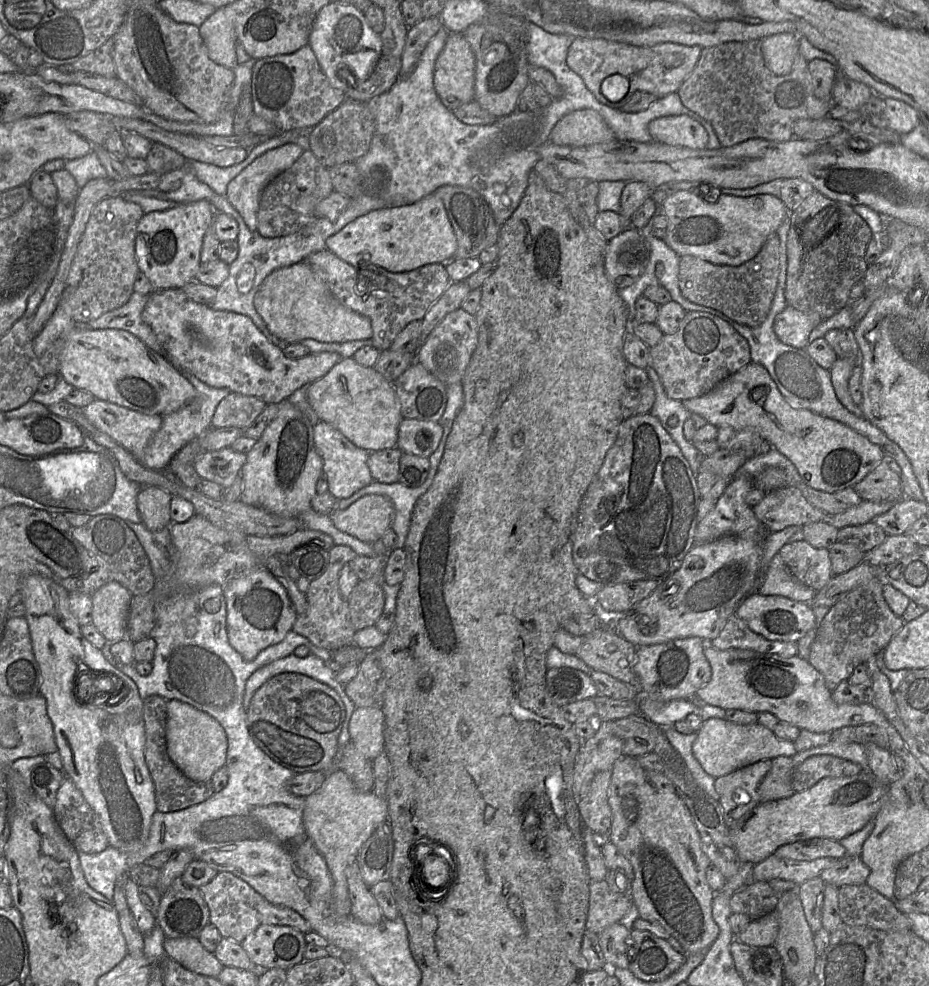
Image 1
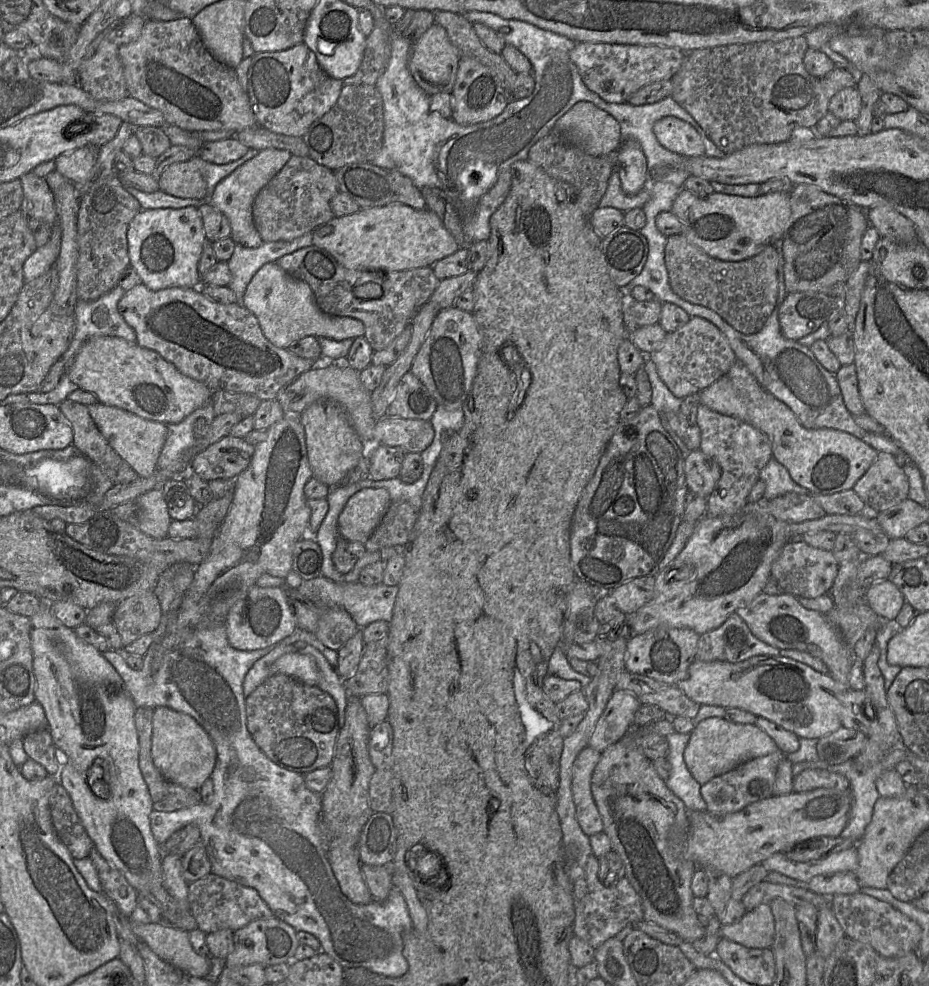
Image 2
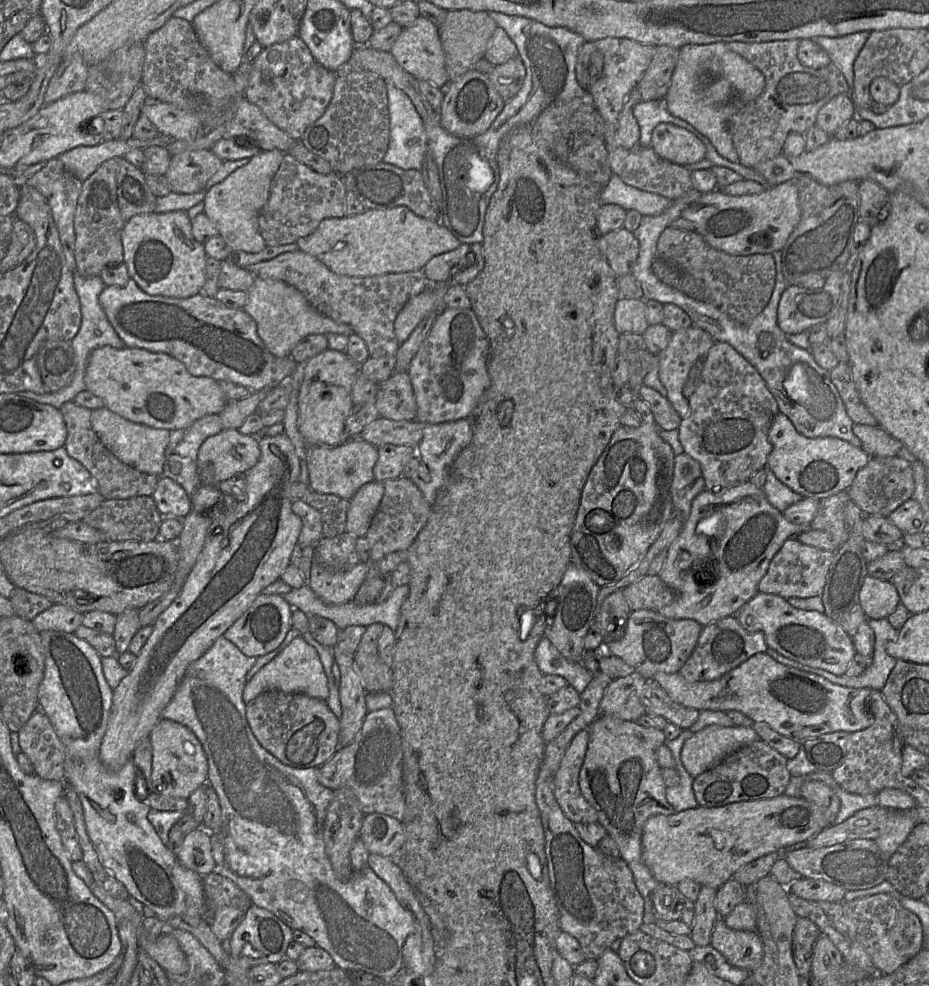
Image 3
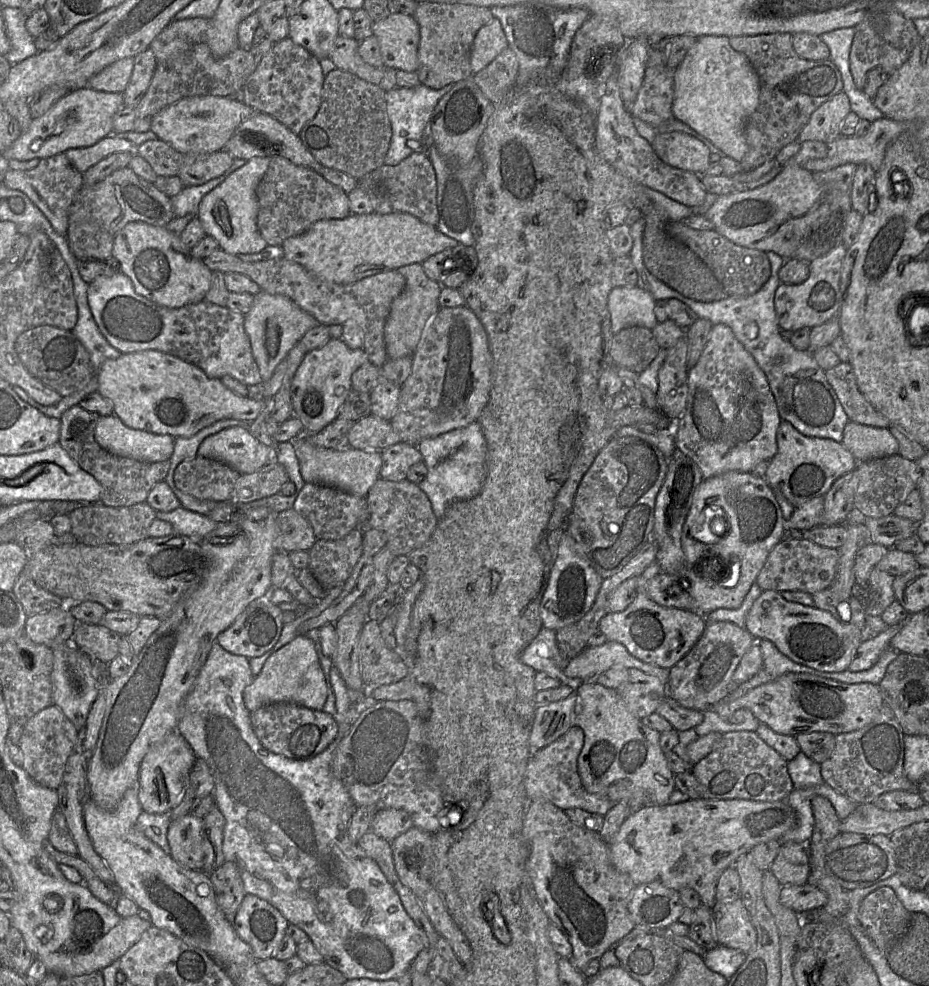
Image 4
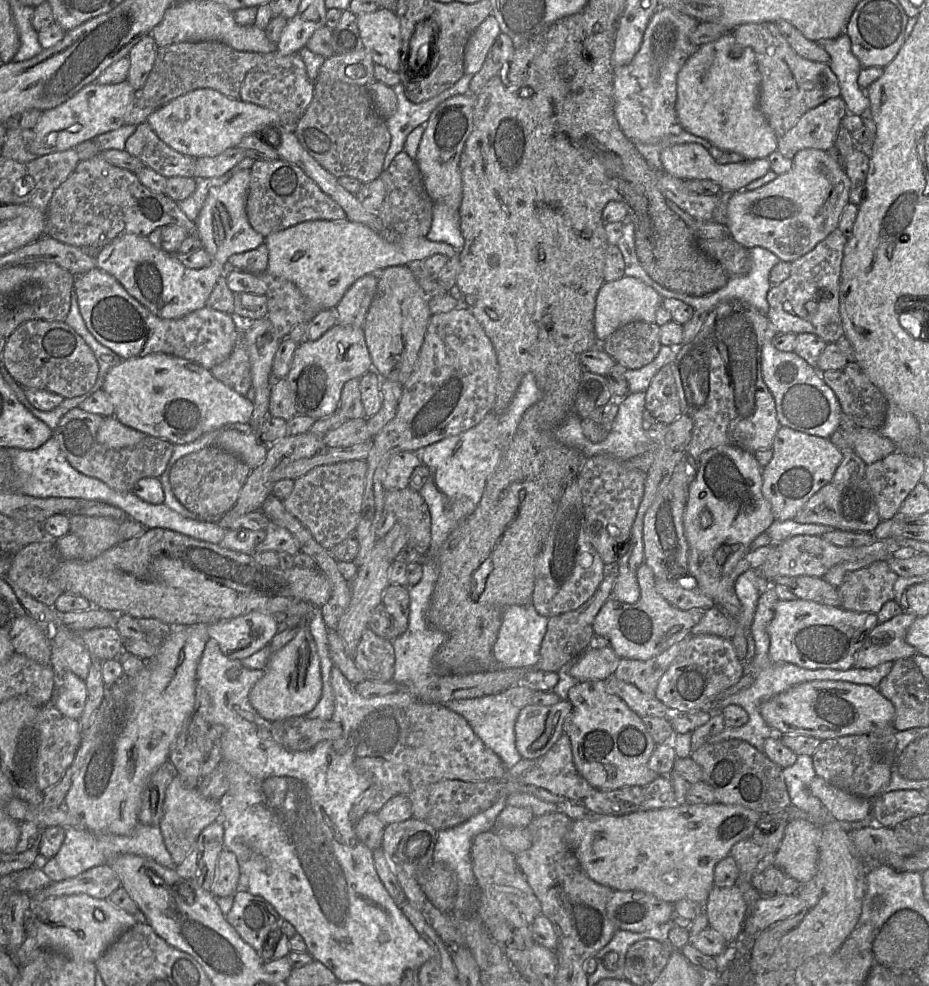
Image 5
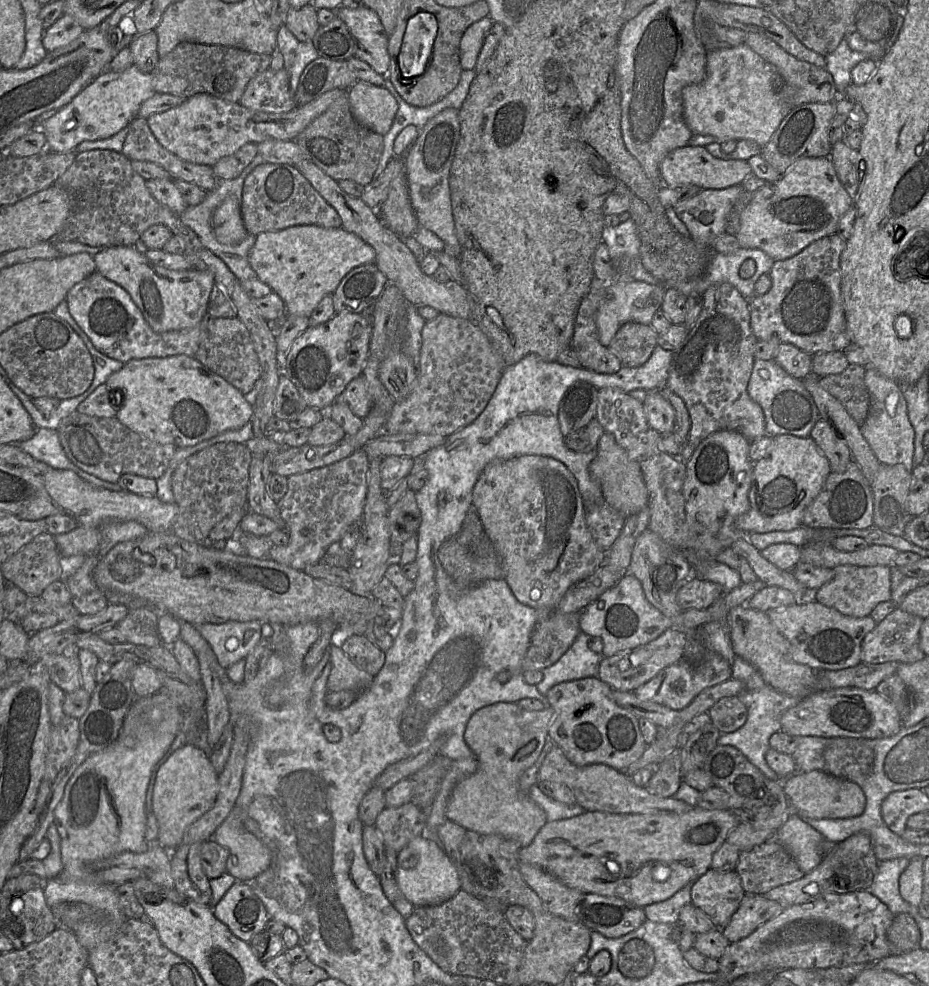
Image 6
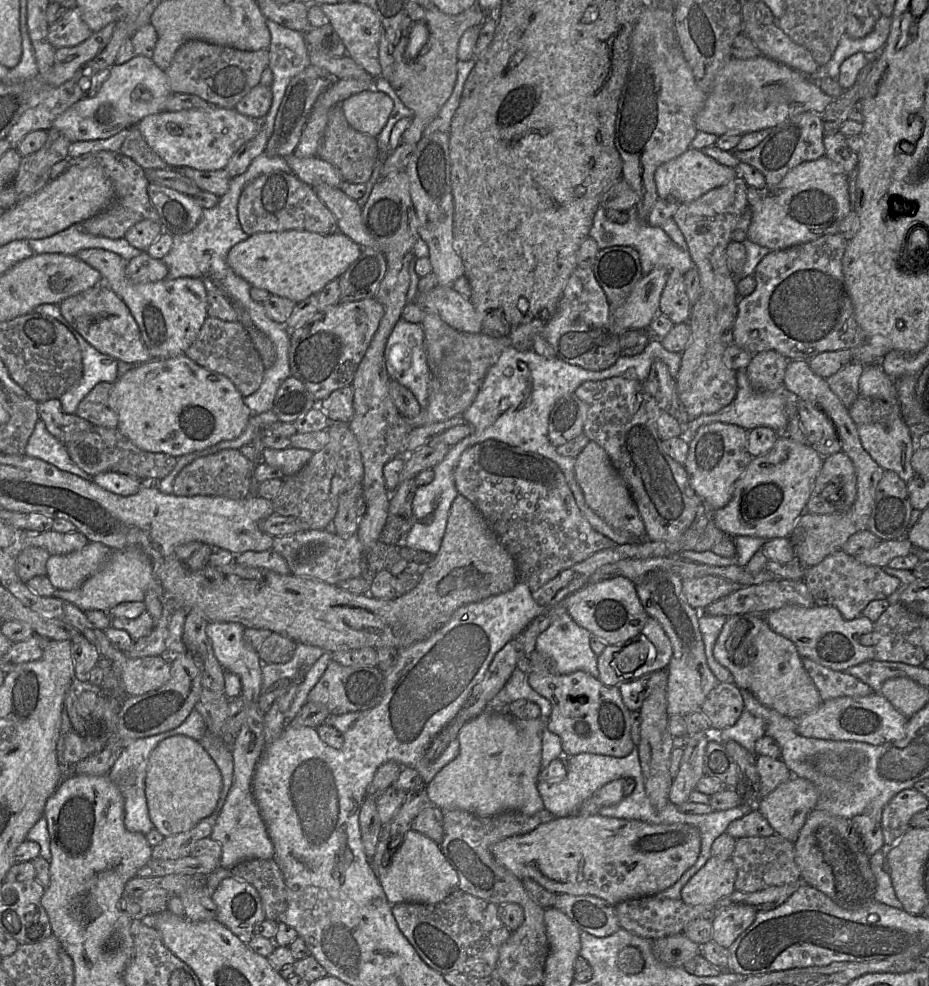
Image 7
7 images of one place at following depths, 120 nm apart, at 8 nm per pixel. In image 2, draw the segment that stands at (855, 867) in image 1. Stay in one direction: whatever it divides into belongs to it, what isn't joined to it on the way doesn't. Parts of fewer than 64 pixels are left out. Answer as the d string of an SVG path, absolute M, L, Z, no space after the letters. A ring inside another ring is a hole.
M854 872L817 875L806 884L806 887L825 897L832 897L836 894L854 894L862 888Z

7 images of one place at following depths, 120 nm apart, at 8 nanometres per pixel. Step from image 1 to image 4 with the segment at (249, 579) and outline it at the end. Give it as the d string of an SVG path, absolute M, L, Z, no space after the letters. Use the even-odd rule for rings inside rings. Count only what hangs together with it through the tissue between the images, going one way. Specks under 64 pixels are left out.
M256 599L252 601L224 631L218 634L216 642L223 649L244 657L260 657L277 643L283 628L282 610L269 600Z

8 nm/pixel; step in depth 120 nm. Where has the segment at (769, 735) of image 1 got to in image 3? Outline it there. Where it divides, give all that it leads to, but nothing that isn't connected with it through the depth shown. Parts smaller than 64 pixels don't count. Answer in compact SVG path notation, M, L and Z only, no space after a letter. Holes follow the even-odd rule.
M710 725L693 733L684 742L681 761L687 772L696 778L757 739L759 737L751 726Z

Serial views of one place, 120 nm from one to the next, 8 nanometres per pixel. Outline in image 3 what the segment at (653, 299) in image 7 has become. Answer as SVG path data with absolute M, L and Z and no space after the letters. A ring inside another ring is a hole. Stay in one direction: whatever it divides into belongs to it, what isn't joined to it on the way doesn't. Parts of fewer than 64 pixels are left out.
M621 296L615 305L614 325L619 334L642 334L649 326L646 319L646 301Z

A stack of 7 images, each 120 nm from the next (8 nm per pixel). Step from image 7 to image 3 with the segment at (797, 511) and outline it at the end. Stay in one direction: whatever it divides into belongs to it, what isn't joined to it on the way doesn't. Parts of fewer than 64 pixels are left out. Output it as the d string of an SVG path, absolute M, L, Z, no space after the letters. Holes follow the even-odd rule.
M778 412L769 428L772 451L767 468L776 478L804 498L822 500L847 491L858 470L864 467L870 456L861 448L836 437L807 438L799 434L790 419Z

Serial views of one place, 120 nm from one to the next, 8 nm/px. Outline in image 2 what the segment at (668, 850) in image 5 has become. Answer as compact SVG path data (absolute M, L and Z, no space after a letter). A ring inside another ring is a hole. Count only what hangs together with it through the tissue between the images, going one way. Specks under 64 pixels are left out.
M818 788L812 791L773 796L747 805L740 811L724 816L714 816L707 811L695 811L689 816L690 832L687 838L688 858L697 868L707 867L722 871L732 879L754 865L761 864L777 852L785 853L795 845L816 837L838 837L848 822L849 792Z

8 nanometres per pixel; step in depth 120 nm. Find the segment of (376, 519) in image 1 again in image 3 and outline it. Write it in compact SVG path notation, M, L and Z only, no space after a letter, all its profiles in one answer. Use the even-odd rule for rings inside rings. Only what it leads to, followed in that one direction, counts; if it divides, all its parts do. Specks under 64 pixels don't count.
M372 481L360 487L349 500L346 531L357 538L366 535L384 494L382 482Z

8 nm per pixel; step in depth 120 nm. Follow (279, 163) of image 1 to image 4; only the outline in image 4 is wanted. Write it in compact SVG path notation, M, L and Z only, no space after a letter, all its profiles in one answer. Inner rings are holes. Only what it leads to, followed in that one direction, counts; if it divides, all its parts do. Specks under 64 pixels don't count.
M269 155L254 157L232 172L221 184L208 192L201 200L196 218L207 236L214 238L219 249L228 254L254 254L262 251L266 241L257 228L258 201L256 189L270 163Z

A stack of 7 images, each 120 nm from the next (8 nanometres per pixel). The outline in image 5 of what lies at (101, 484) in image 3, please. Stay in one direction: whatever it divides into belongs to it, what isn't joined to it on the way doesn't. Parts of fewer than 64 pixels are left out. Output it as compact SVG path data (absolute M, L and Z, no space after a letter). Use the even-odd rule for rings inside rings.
M75 407L60 419L53 435L70 465L87 476L101 480L117 492L133 492L135 484L140 479L159 478L172 456L174 444L168 440L145 436L132 447L108 448L97 440L97 431L105 418Z

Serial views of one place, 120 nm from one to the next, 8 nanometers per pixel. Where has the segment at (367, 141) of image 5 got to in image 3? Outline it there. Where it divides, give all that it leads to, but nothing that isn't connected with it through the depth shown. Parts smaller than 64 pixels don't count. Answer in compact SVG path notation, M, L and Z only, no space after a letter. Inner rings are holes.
M356 71L336 77L333 96L327 109L318 120L306 128L299 141L309 151L329 162L333 172L341 175L382 162L388 150L389 140L390 120L386 82L372 72Z

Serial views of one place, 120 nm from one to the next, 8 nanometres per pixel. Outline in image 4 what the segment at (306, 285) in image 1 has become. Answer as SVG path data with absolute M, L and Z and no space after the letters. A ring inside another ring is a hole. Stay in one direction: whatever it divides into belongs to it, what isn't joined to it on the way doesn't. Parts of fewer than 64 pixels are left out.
M264 291L253 296L252 307L244 314L244 329L249 337L262 383L265 383L271 378L278 364L287 358L290 350L306 332L320 323L286 296L269 294Z

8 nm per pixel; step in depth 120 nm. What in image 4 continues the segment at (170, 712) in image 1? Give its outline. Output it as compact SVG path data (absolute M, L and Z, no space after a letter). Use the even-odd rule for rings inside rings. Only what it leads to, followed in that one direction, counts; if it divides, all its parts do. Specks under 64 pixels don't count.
M176 730L156 742L140 765L137 786L143 812L151 814L171 813L181 800L186 780L196 759L189 743Z

